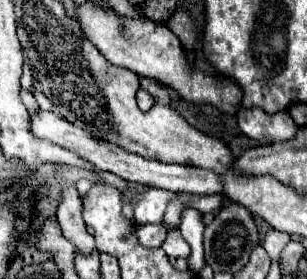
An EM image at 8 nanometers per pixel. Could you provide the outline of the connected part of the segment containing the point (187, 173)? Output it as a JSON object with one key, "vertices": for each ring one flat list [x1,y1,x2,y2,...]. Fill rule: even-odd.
{"vertices":[[39,108,37,112,31,112,29,116,31,116,31,134,35,138,63,146,63,148,75,152,79,158,91,162,95,168,113,172,127,182,137,182,137,184,147,184,147,186,157,186,157,188,187,192,187,194,201,194,201,196,221,192,221,176,217,172,187,166,187,164,181,166,181,164,159,164,157,160,143,160,141,156,135,156,133,152,127,152,127,150,119,148,117,144,111,144,107,140,99,140,97,136,91,136,91,132,77,128,75,124,61,118,57,112,45,112]]}

